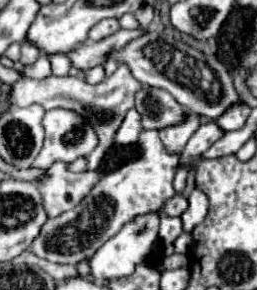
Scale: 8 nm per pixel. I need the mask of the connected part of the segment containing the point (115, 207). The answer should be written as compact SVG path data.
M145 130L139 138L139 146L143 150L143 156L139 160L133 160L113 172L107 172L101 176L101 180L93 186L93 190L89 192L89 196L77 204L73 210L67 210L55 218L47 218L47 222L43 224L39 236L33 240L31 244L31 252L39 258L47 258L49 262L57 262L57 264L71 264L71 266L77 266L85 260L89 260L101 246L103 242L107 242L115 232L119 232L121 224L125 224L127 220L135 218L137 214L143 214L143 212L159 212L163 202L167 198L171 198L175 194L173 190L173 174L177 172L177 166L181 162L181 154L179 152L169 152L159 136L157 136L157 130Z

